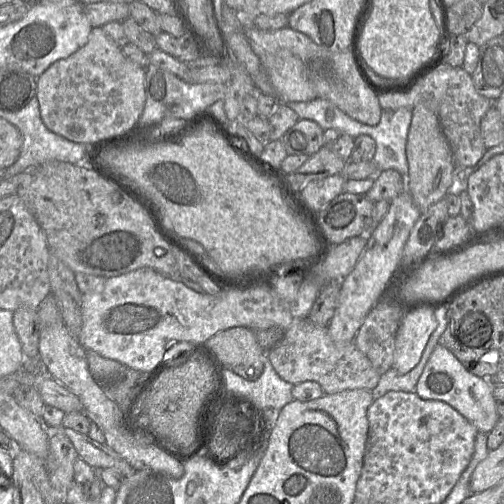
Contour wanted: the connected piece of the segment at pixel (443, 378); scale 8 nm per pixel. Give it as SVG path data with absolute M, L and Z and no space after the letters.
M438 344L419 377L415 393L423 400L447 403L470 421L478 432L488 434L500 418L492 390L490 383L470 373L451 351Z

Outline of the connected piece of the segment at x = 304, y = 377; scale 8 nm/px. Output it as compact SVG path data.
M308 317L294 320L285 329L279 344L267 352L267 358L277 374L293 385L315 381L325 394L335 394L345 390L373 390L381 375L370 360L353 343L338 344L330 337L327 327L320 327Z

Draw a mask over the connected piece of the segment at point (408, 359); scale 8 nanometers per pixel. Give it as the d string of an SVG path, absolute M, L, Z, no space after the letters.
M421 308L403 314L395 338L392 368L401 374L410 372L419 363L436 327L435 312L430 308Z

